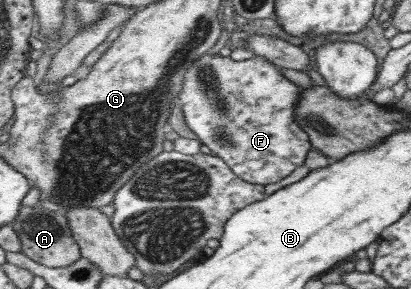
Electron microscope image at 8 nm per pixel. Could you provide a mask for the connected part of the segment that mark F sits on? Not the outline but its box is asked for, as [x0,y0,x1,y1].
[178,52,313,185]

